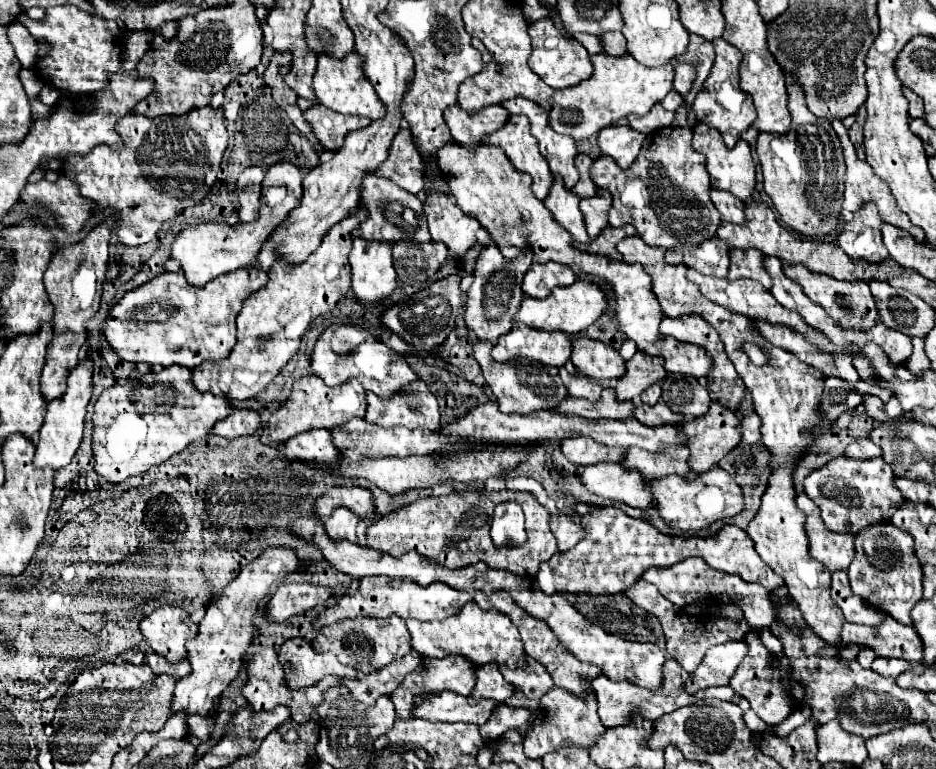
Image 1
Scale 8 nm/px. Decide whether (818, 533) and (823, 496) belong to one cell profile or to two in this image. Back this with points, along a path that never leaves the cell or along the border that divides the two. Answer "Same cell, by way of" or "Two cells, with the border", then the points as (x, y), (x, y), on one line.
Two cells, with the border (804, 494), (807, 494), (821, 510), (821, 517), (827, 529), (837, 533), (852, 533), (856, 536)

